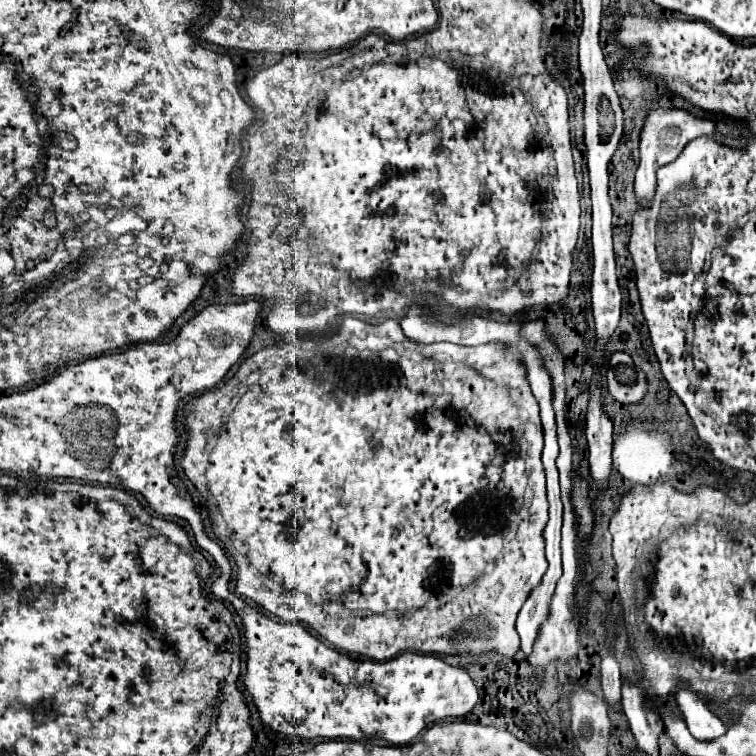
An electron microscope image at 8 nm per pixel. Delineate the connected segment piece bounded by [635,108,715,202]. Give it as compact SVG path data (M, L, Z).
M651 108L649 110L645 124L641 128L641 140L639 140L641 162L639 162L637 176L635 176L635 194L637 194L639 202L647 202L653 198L655 170L661 168L661 164L673 162L685 148L687 140L693 140L697 136L715 136L713 122L707 118L695 118L693 114L679 110L679 108Z

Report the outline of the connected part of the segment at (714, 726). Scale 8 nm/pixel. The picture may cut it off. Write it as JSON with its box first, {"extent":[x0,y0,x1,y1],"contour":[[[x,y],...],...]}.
{"extent":[675,688,725,740],"contour":[[[677,688],[675,690],[675,702],[685,716],[689,732],[697,740],[713,740],[721,734],[725,734],[725,724],[709,710],[709,706],[699,698],[697,692],[689,688]]]}

